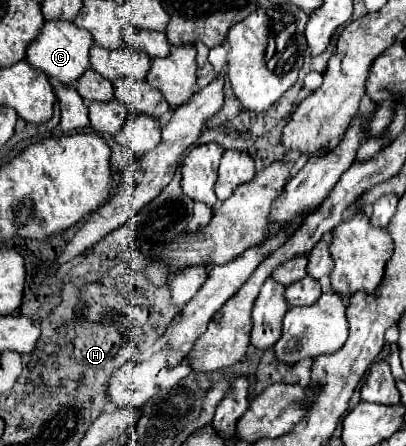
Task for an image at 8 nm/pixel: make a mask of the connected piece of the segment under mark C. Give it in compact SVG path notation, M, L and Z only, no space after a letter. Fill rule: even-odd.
M49 20L43 26L43 32L37 36L37 40L31 42L27 48L27 62L43 72L49 80L55 80L63 86L73 86L89 68L89 50L93 46L93 36L89 36L87 30L77 28L73 22L65 20Z

